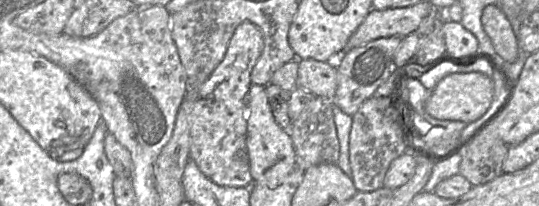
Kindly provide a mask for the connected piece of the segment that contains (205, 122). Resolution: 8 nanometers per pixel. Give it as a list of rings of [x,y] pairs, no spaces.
[[[241,23],[231,37],[221,63],[199,87],[198,98],[188,116],[190,159],[220,186],[249,187],[254,183],[247,152],[247,111],[251,72],[264,48],[259,28]]]

